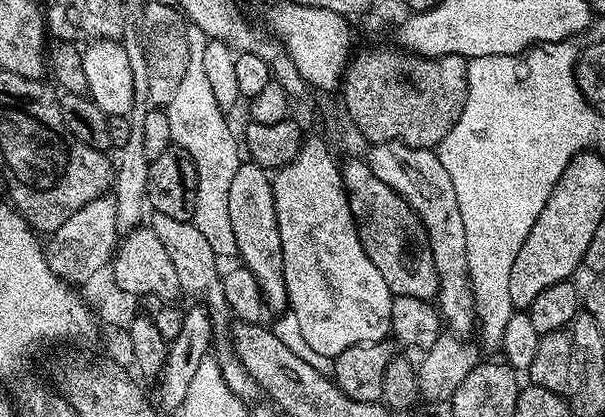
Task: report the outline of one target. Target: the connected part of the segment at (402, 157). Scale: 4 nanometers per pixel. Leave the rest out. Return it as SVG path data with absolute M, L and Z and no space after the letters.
M376 142L365 154L371 171L395 194L399 194L411 205L423 228L427 249L431 251L431 262L439 277L437 309L446 329L456 336L472 333L477 319L475 297L471 294L471 277L467 275L467 249L465 248L465 226L461 224L461 212L457 208L457 192L453 192L453 180L441 164L434 149L422 146L406 146L404 142Z

